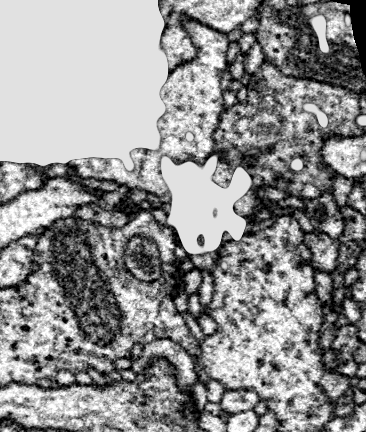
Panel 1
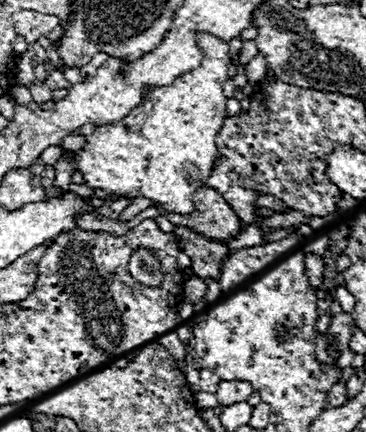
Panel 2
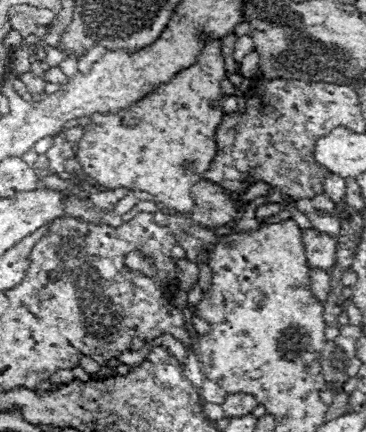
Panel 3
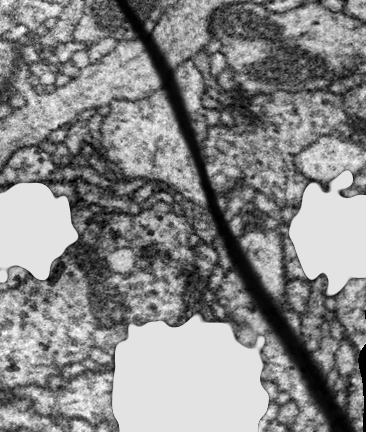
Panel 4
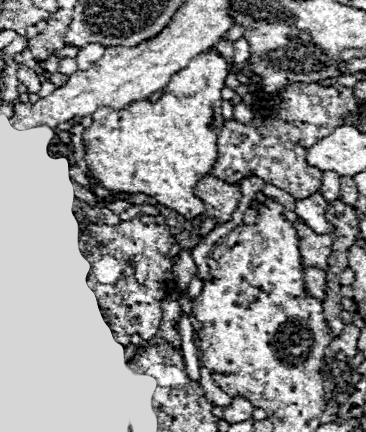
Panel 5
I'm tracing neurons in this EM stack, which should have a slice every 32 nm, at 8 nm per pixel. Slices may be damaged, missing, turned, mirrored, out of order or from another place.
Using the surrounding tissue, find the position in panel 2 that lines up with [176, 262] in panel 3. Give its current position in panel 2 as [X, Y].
[180, 270]

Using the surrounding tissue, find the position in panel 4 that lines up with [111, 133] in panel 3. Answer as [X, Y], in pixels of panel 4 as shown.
[130, 121]

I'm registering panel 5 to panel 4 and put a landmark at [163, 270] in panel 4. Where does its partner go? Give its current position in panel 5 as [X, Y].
[145, 281]

